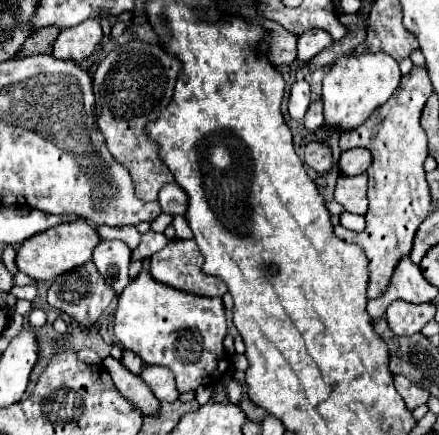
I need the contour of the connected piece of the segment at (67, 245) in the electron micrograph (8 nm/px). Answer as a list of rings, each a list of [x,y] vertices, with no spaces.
[[[77,219],[77,221],[69,221],[63,225],[51,227],[45,233],[37,233],[37,235],[29,237],[29,241],[23,241],[21,247],[17,249],[17,267],[19,267],[19,271],[27,273],[29,277],[33,277],[37,281],[49,281],[61,273],[81,267],[87,261],[91,261],[93,249],[101,241],[95,231],[97,229],[93,225],[89,225],[85,219]]]

